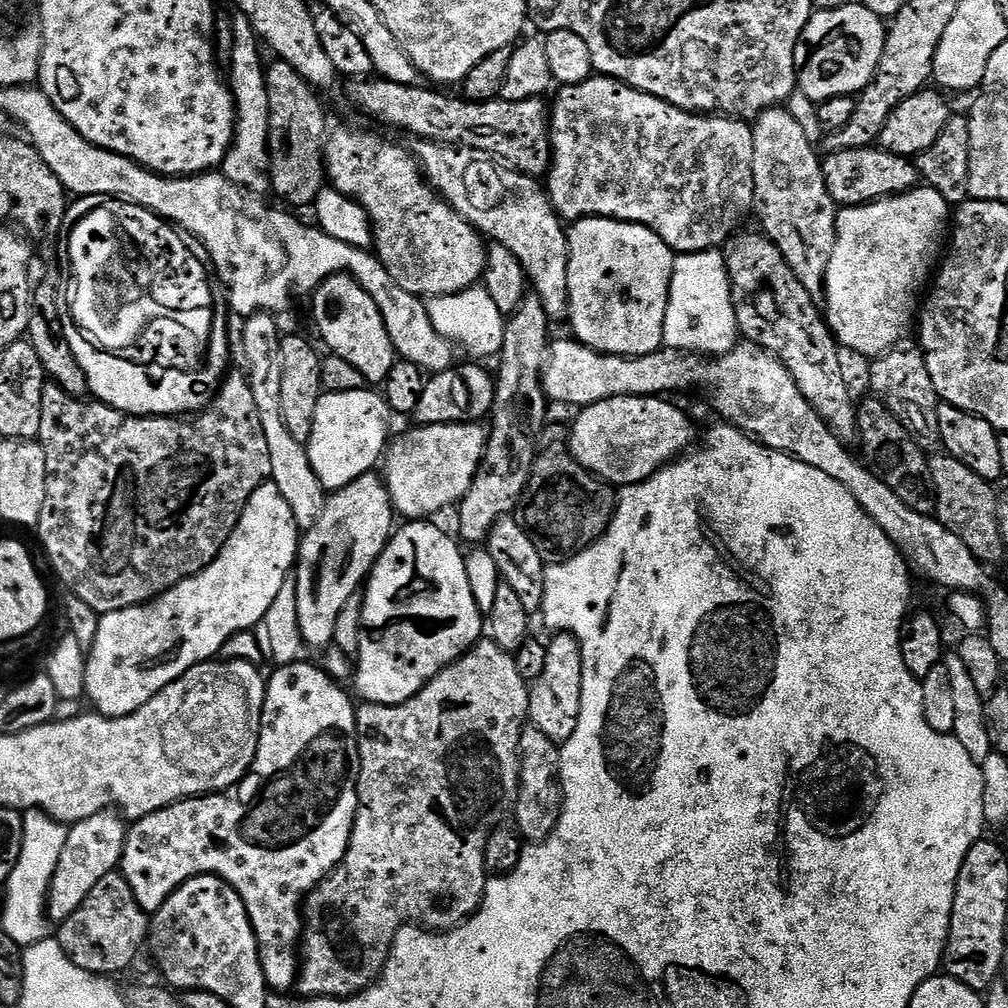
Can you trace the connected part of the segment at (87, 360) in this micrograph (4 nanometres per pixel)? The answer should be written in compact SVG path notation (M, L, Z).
M219 316L215 317L216 329L213 330L212 337L207 337L206 340L208 369L191 377L160 369L141 371L141 368L132 367L131 364L112 360L112 356L100 356L100 352L92 352L92 348L88 348L84 340L80 340L80 332L66 328L64 333L66 342L70 342L70 350L74 350L74 358L78 358L78 366L86 370L88 391L99 403L108 404L120 412L129 412L131 416L183 416L203 410L212 401L213 389L225 379L229 371L228 320Z

